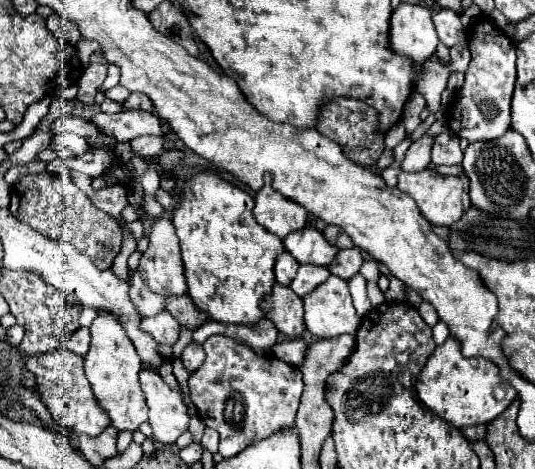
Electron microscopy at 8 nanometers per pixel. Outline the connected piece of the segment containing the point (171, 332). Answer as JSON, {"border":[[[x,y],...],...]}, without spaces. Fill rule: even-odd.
{"border":[[[167,311],[141,320],[140,328],[144,332],[152,334],[159,344],[173,347],[179,338],[180,325],[176,319]]]}

